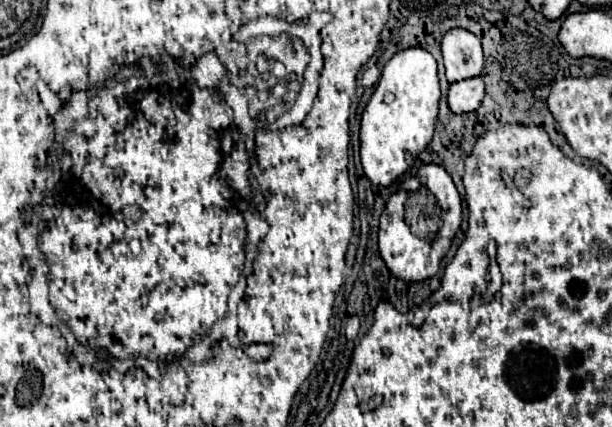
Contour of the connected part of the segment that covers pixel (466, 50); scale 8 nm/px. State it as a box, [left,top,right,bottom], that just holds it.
[441,29,483,83]

